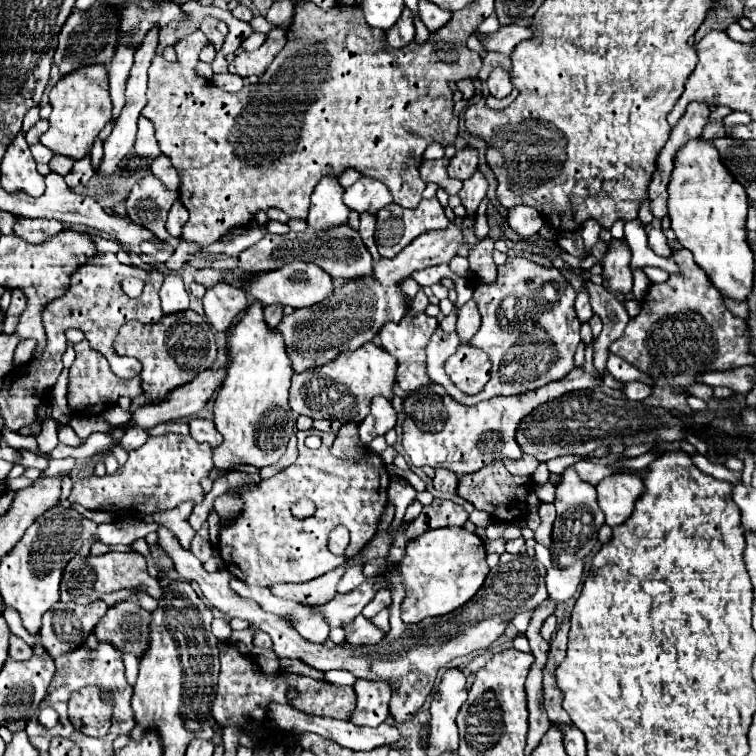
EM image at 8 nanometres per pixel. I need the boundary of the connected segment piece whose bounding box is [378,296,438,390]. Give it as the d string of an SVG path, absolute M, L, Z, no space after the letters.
M406 296L408 302L408 310L406 310L406 318L402 318L402 322L388 322L386 326L382 326L382 330L378 332L382 348L392 354L398 362L398 384L404 390L414 390L420 386L430 384L430 378L426 376L426 346L434 334L434 330L438 328L438 320L426 316L424 312L420 312L418 316L412 316L412 298Z

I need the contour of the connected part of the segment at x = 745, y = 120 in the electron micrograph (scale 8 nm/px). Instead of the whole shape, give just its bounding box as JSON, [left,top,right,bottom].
[723,111,751,136]

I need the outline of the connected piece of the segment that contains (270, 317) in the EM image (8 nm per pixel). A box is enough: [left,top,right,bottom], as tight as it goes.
[264,304,284,326]

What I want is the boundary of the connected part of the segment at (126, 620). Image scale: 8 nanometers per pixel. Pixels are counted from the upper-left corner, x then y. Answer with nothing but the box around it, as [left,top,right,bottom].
[94,600,150,656]

